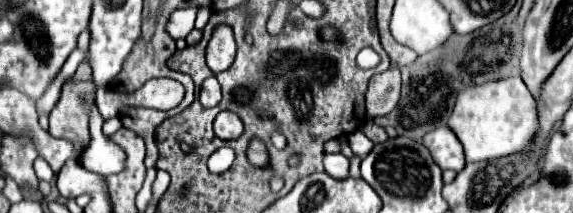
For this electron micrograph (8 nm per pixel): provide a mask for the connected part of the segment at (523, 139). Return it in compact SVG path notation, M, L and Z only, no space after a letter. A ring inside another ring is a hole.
M521 77L489 81L467 87L459 93L455 109L449 117L449 127L465 149L465 161L489 161L505 155L523 155L533 151L537 137L537 105Z

